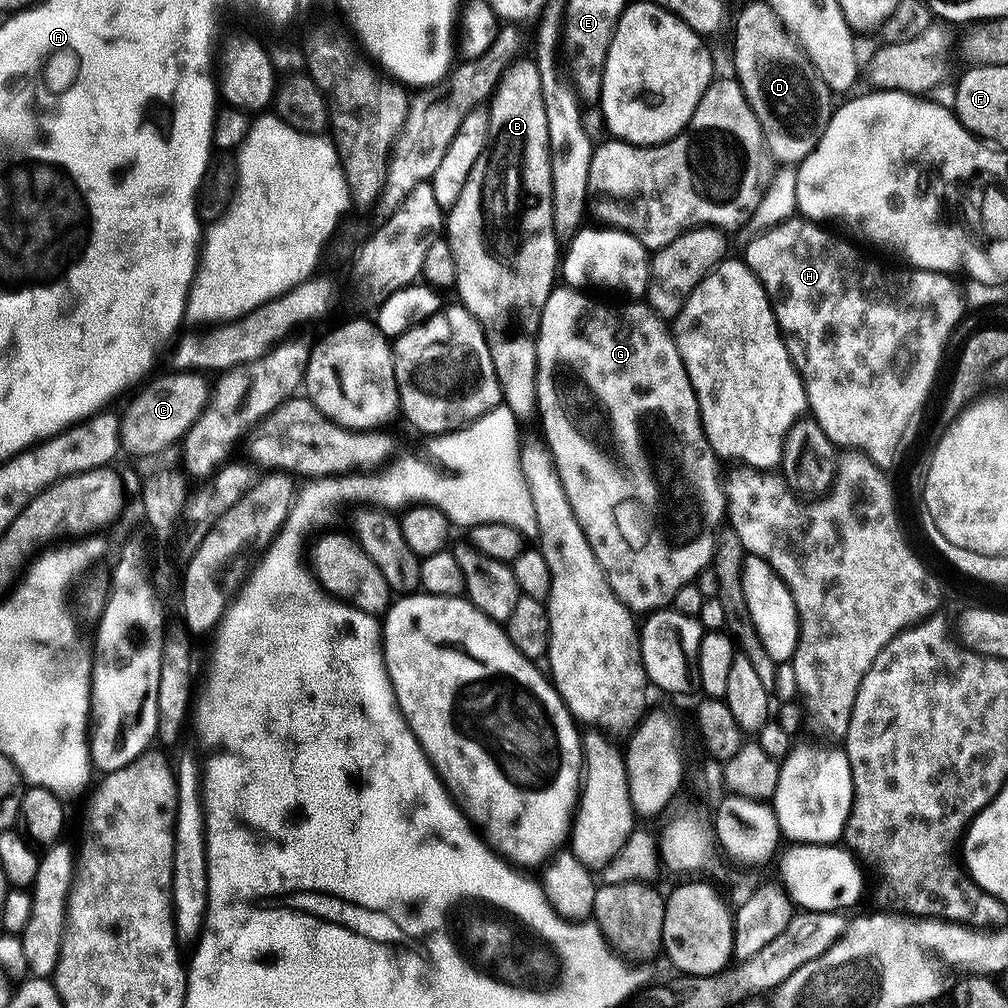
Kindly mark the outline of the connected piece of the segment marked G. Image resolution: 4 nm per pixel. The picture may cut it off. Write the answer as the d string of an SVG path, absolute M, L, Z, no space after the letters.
M556 286L553 287L550 298L546 298L540 319L540 334L536 337L538 424L544 427L542 440L552 454L552 462L562 482L562 490L566 490L570 510L574 510L574 518L578 518L578 526L582 526L582 534L586 534L586 542L590 542L590 550L594 550L594 558L598 558L614 594L633 613L647 614L669 607L674 594L678 594L682 586L693 583L696 575L711 565L718 543L720 519L723 521L726 516L725 485L722 483L722 472L720 476L720 468L716 465L716 451L710 446L700 421L694 386L690 386L686 366L678 354L678 346L665 317L644 302L603 304L592 296L595 295L579 288Z

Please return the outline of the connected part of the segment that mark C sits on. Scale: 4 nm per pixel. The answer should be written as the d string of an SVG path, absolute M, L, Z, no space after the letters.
M192 370L171 371L165 376L153 375L139 389L141 392L125 406L124 412L122 411L120 447L125 453L128 451L133 458L171 449L177 442L183 441L190 426L204 413L204 407L208 404L210 384L200 377L203 375Z

